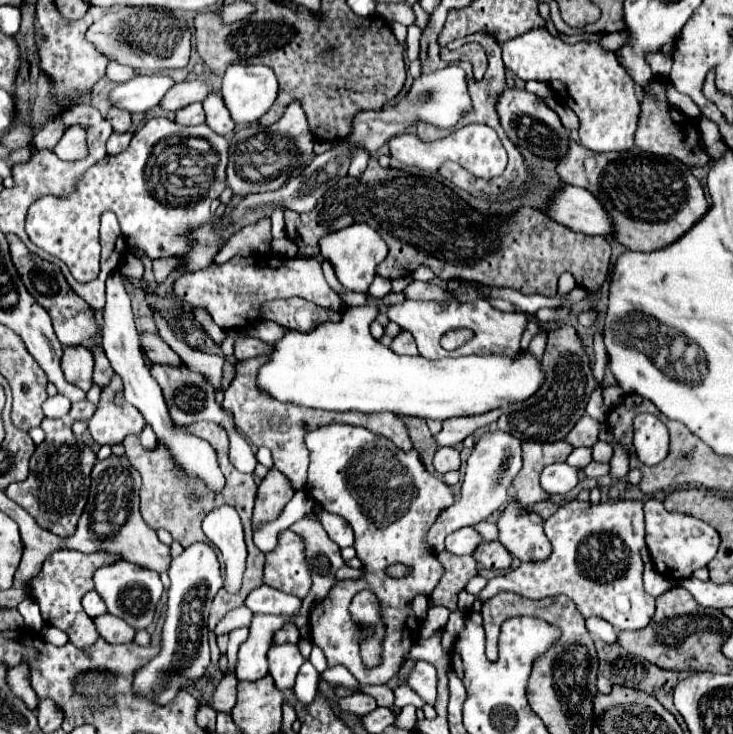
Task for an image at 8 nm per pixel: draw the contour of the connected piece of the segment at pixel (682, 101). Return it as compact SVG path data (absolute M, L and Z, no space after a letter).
M669 83L669 87L667 87L667 97L669 97L669 103L675 105L683 115L687 115L687 117L691 117L691 119L697 119L697 117L701 115L701 113L699 113L699 107L697 107L687 95L677 93L671 83Z

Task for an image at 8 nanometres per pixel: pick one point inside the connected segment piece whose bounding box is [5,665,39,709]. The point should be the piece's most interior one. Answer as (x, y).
(16, 677)

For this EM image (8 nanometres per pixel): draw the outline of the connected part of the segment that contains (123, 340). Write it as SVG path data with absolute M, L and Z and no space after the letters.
M115 271L107 277L107 303L105 303L105 315L103 315L103 331L101 331L101 343L105 349L105 355L113 367L113 371L123 379L125 385L125 399L135 405L141 415L145 417L147 425L155 431L157 441L161 445L165 445L171 453L171 461L177 467L177 471L181 473L183 479L197 479L201 481L211 493L219 495L225 489L225 477L221 473L219 461L217 461L217 453L215 449L201 437L189 435L185 431L181 431L175 421L169 417L169 409L165 403L165 397L157 385L157 381L151 377L149 367L143 361L141 355L141 343L139 343L139 335L135 331L135 323L133 323L133 313L131 313L131 301L129 295L125 291L123 279L121 275Z

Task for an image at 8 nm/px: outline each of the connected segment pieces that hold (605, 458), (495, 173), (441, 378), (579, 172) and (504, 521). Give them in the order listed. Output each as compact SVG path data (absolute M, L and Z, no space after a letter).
M597 441L593 445L593 461L597 463L609 463L613 457L613 445L607 441Z
M467 125L467 127L451 133L445 139L437 139L435 143L423 143L417 135L405 133L405 135L393 137L389 141L389 149L391 149L391 157L399 163L405 163L405 165L413 165L413 167L419 167L425 171L437 171L443 161L451 159L481 179L499 177L507 165L505 147L501 145L497 133L487 125Z
M367 303L361 307L349 307L341 321L321 323L315 329L303 333L297 329L285 329L283 337L273 343L269 361L257 369L255 381L257 389L281 403L291 403L309 409L325 411L359 411L359 413L395 413L399 417L419 417L419 419L451 419L461 415L479 415L495 407L523 401L531 397L543 383L541 363L529 353L519 353L517 357L445 357L445 359L425 359L421 355L397 355L387 345L377 341L369 333L367 321L377 317L379 305Z
M571 141L571 151L557 165L557 173L565 183L583 187L599 199L613 223L611 237L631 251L671 245L675 237L681 237L709 209L701 183L683 161L645 153L637 147L623 153L593 153Z
M515 501L501 513L497 525L499 541L521 561L537 561L551 553L551 545L543 533L543 519L537 513L519 511Z

